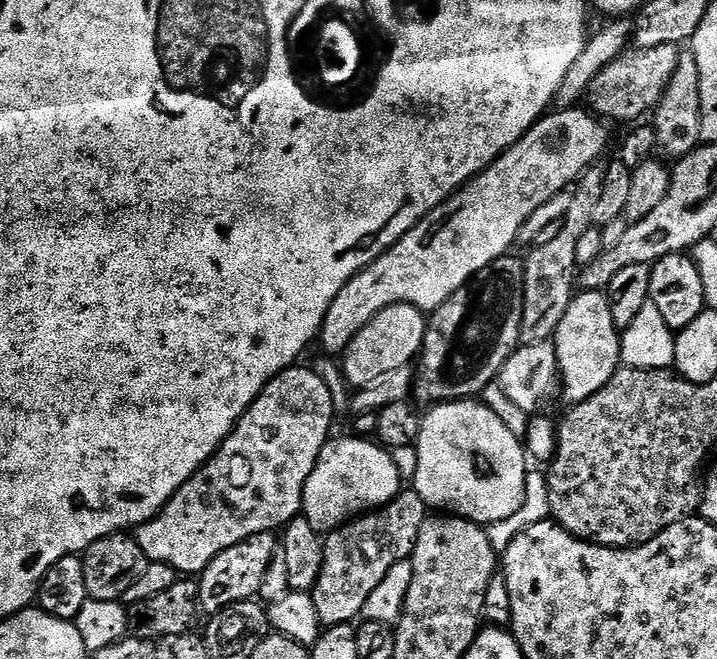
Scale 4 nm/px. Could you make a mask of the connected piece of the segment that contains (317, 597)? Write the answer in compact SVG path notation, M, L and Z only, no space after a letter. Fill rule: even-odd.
M404 490L383 508L369 511L327 533L322 574L310 593L314 610L318 610L318 618L324 628L352 624L355 616L363 613L366 600L374 594L374 590L378 590L390 570L411 557L424 519L426 505L422 497L415 490Z

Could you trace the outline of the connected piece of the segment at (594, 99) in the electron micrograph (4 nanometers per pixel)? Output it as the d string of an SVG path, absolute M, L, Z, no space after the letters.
M675 44L641 48L633 53L633 56L625 54L610 62L610 66L602 69L594 82L590 82L586 93L587 103L592 103L591 111L605 121L636 120L655 110L670 86L674 72L678 70L682 55L681 49Z

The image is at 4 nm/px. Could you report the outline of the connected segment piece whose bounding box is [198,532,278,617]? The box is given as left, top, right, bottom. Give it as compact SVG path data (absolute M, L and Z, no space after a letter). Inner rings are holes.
M263 532L254 534L238 546L230 546L230 550L222 550L206 570L199 573L200 586L200 611L209 617L218 614L231 604L237 604L243 600L259 597L262 580L266 578L266 572L270 562L278 555L278 536L276 532Z

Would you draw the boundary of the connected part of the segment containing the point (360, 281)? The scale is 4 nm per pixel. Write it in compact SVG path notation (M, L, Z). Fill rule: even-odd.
M580 106L561 108L541 116L540 121L498 157L486 171L469 180L433 212L428 212L393 248L386 250L386 254L382 254L350 282L346 282L338 298L334 298L330 310L326 310L318 344L330 355L339 357L348 351L352 339L362 330L366 330L369 322L387 308L396 304L409 304L425 314L431 314L441 308L458 290L468 285L479 272L486 270L486 266L509 255L530 216L556 195L569 191L607 150L608 132L603 128L605 125L591 111L583 112L582 109Z

